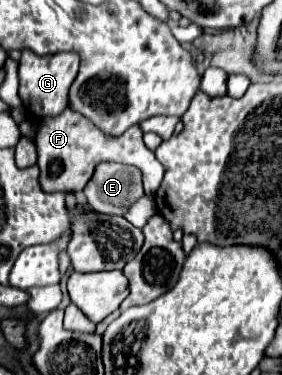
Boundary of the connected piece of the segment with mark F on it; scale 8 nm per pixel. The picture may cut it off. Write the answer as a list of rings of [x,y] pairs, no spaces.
[[[70,104],[58,116],[40,118],[40,116],[28,114],[28,120],[34,124],[34,130],[36,130],[34,144],[38,152],[40,184],[46,192],[56,192],[56,190],[80,192],[86,186],[86,182],[92,178],[96,164],[106,162],[106,160],[140,168],[144,174],[144,190],[148,196],[154,196],[156,188],[162,182],[164,168],[156,160],[154,152],[144,146],[140,126],[132,126],[128,128],[128,132],[120,136],[104,136],[104,132],[100,132],[90,120],[84,120],[80,112],[72,112]]]

